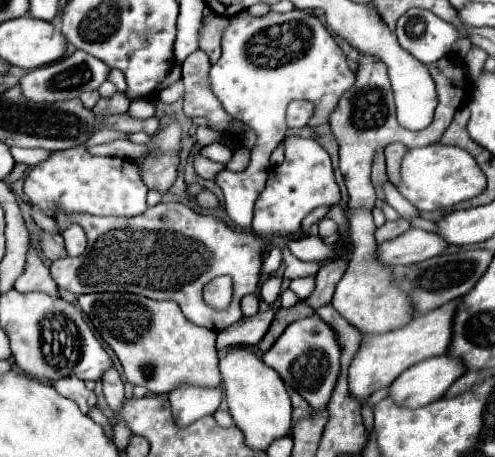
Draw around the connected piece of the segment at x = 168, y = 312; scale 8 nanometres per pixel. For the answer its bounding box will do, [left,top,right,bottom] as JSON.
[78,292,222,394]

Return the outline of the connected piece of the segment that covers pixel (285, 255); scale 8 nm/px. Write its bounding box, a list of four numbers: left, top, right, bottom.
[282,250,318,280]

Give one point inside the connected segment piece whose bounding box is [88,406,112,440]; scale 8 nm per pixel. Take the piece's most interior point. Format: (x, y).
(96, 414)

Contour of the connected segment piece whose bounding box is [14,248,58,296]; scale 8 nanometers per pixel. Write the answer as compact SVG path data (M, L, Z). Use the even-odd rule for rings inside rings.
M30 248L30 260L26 264L24 276L14 286L20 292L46 292L50 296L58 296L56 284L48 272L48 268L42 264L42 260L36 256L36 250Z

